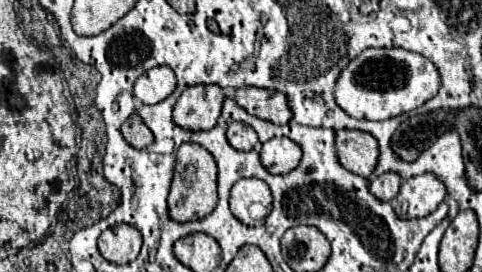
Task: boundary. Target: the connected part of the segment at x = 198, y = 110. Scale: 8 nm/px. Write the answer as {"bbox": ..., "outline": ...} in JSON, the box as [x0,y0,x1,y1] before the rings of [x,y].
{"bbox":[173,85,223,131],"outline":[[[195,85],[185,89],[173,107],[173,123],[187,131],[213,129],[221,115],[223,97],[217,85]]]}

